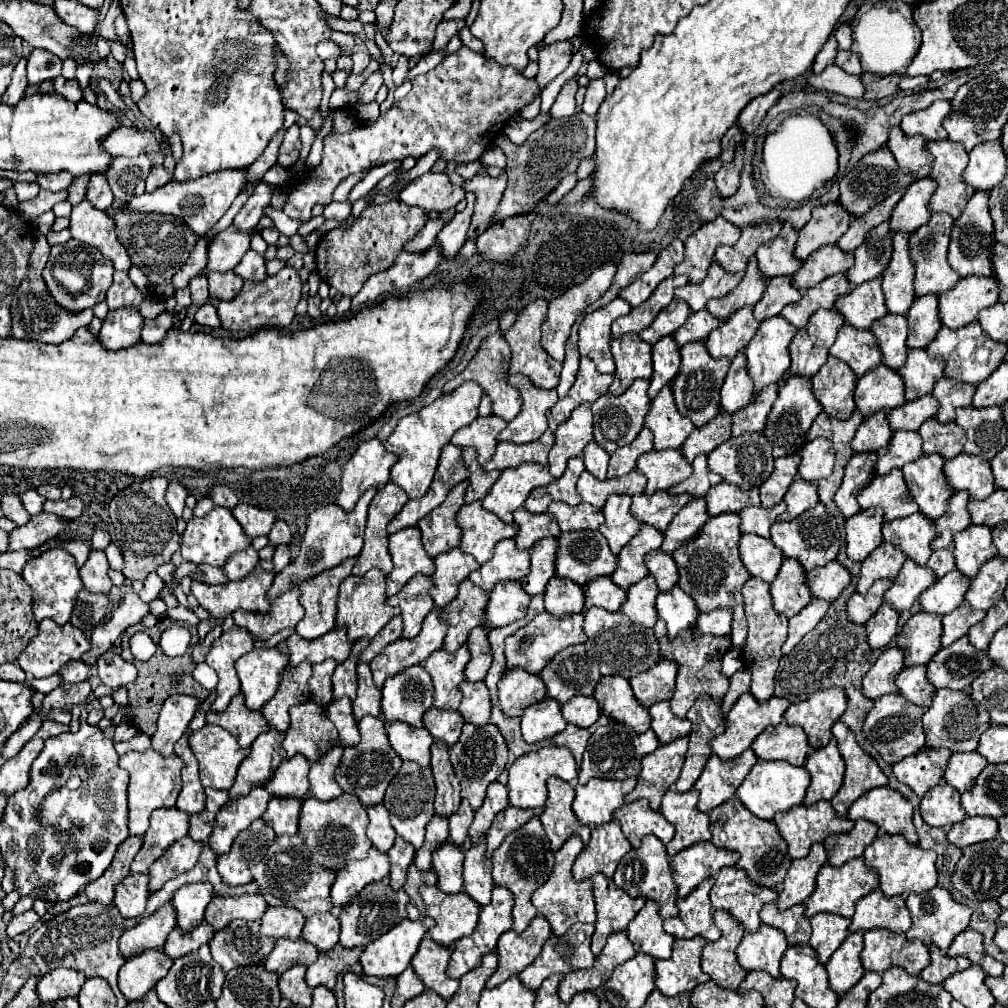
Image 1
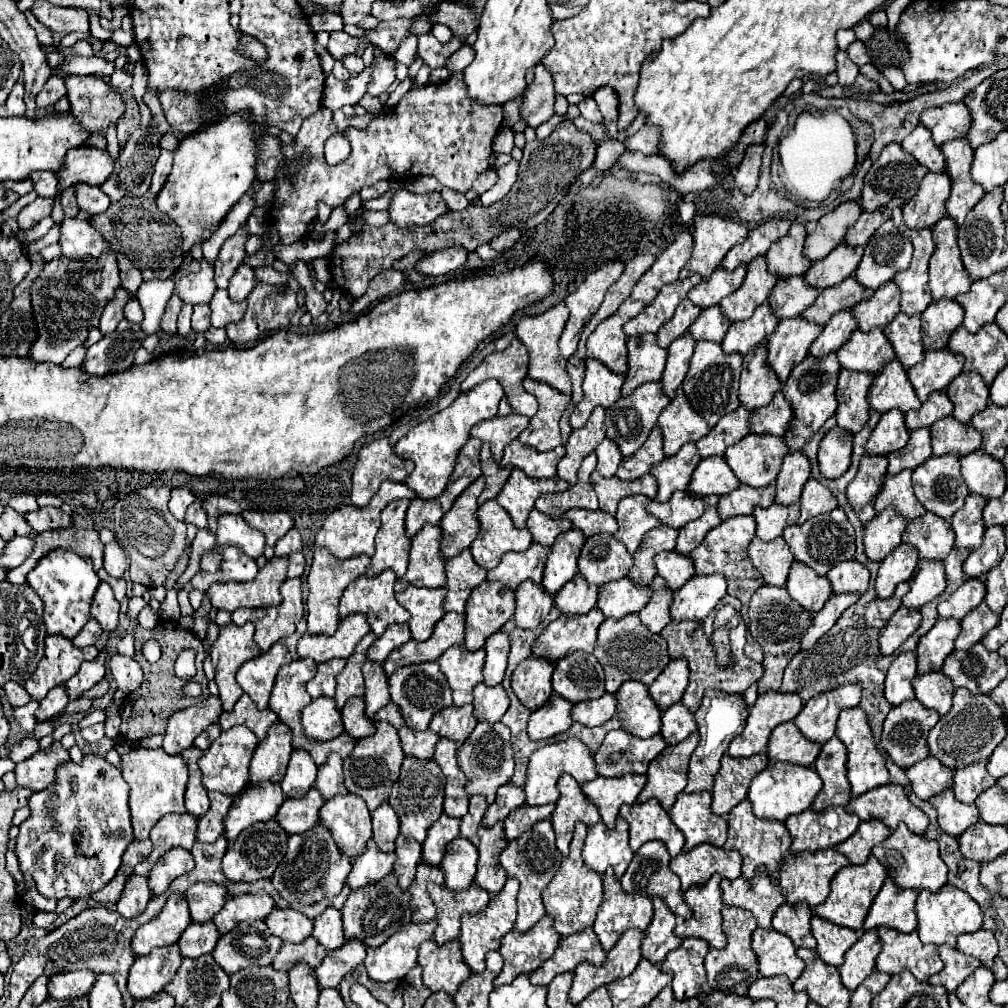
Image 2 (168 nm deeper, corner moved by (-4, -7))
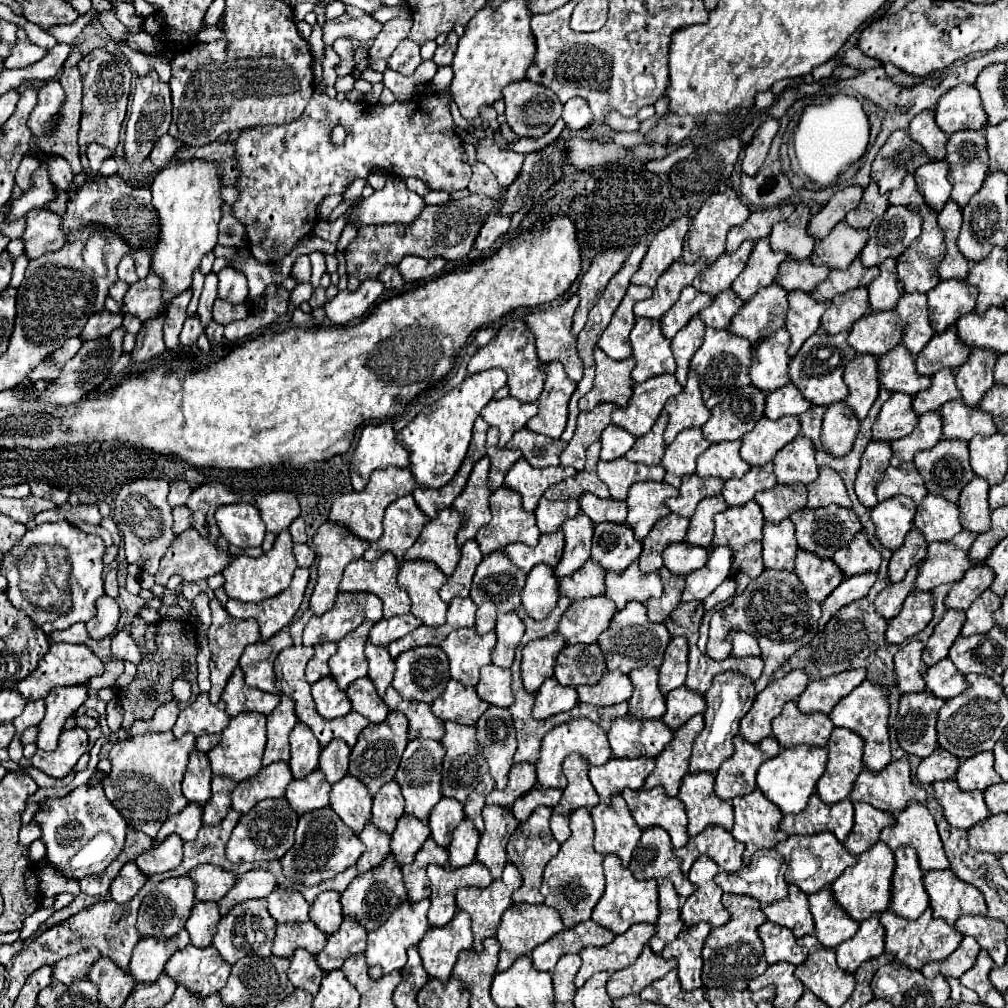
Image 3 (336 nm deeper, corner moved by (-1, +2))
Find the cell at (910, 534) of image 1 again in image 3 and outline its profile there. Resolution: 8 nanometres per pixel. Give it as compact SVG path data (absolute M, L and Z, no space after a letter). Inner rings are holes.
M927 495L917 507L915 527L925 535L927 543L951 541L963 527L959 523L957 503L943 501L937 495Z

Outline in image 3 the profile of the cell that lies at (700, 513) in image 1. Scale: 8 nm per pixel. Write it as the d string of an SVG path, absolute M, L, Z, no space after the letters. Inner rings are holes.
M721 495L717 497L707 497L697 505L697 511L691 519L689 533L685 537L687 543L699 545L699 547L709 547L713 539L713 515L721 513L727 509L727 503Z

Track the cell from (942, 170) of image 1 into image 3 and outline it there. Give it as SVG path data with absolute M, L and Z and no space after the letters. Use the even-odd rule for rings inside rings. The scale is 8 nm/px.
M973 129L953 133L947 143L945 159L949 163L949 181L953 185L951 199L963 209L983 187L989 171L985 133Z

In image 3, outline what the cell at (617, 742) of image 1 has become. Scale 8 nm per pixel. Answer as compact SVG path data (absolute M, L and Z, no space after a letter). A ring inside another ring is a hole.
M619 717L613 721L609 733L613 757L657 757L673 739L673 731L661 719Z

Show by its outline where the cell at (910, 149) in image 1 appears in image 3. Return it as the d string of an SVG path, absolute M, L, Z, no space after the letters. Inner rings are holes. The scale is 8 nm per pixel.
M933 111L919 113L909 125L909 135L919 145L923 145L929 159L945 159L945 145L949 135L937 127Z

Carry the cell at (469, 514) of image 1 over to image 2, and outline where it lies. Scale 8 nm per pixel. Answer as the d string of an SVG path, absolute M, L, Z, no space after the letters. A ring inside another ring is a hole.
M488 500L478 508L478 524L480 532L470 546L470 552L484 570L496 568L504 552L526 550L532 542L528 528L514 528L508 512L496 500Z

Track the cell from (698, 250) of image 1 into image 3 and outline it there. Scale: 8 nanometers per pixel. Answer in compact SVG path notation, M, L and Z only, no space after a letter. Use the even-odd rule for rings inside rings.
M727 189L723 193L715 193L711 195L703 207L699 209L699 213L695 215L691 227L689 227L689 233L687 233L687 239L685 239L685 245L683 245L683 259L687 263L693 263L693 261L699 261L699 259L705 259L707 263L713 263L719 255L725 253L725 237L727 237L727 231L735 225L741 225L747 217L749 217L749 207L739 199L737 191L735 189Z

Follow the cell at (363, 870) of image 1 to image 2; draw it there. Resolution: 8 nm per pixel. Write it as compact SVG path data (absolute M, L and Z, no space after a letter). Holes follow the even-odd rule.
M370 840L366 846L366 852L352 860L352 870L346 880L348 888L358 890L358 888L364 888L366 884L374 884L382 880L386 874L392 872L394 860L396 860L396 854L380 852L374 840Z

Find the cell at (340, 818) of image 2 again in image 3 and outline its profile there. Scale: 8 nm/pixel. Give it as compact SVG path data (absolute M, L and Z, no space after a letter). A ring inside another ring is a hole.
M345 775L331 789L331 809L341 817L341 821L355 833L361 833L371 819L371 803L367 787L359 779Z

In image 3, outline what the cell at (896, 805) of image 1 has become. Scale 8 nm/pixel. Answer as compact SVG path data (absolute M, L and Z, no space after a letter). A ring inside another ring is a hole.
M903 757L899 761L891 761L883 771L877 773L863 769L853 785L849 799L869 803L875 809L883 809L889 813L901 813L907 807L909 799L925 803L927 793L923 787L917 787L913 783L909 759ZM893 805L903 805L903 807L893 807Z

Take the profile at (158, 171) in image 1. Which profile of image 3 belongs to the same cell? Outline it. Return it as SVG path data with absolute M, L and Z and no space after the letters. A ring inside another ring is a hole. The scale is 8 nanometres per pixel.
M163 135L163 137L155 143L155 147L153 147L151 155L149 155L153 167L155 167L155 169L163 169L163 167L171 161L171 157L173 157L173 153L179 149L179 145L181 145L181 143L175 141L171 135Z

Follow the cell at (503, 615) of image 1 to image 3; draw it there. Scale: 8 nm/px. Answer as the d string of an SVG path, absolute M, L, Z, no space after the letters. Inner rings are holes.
M535 565L527 575L525 589L521 593L523 609L533 619L545 619L559 599L559 581L549 565Z

